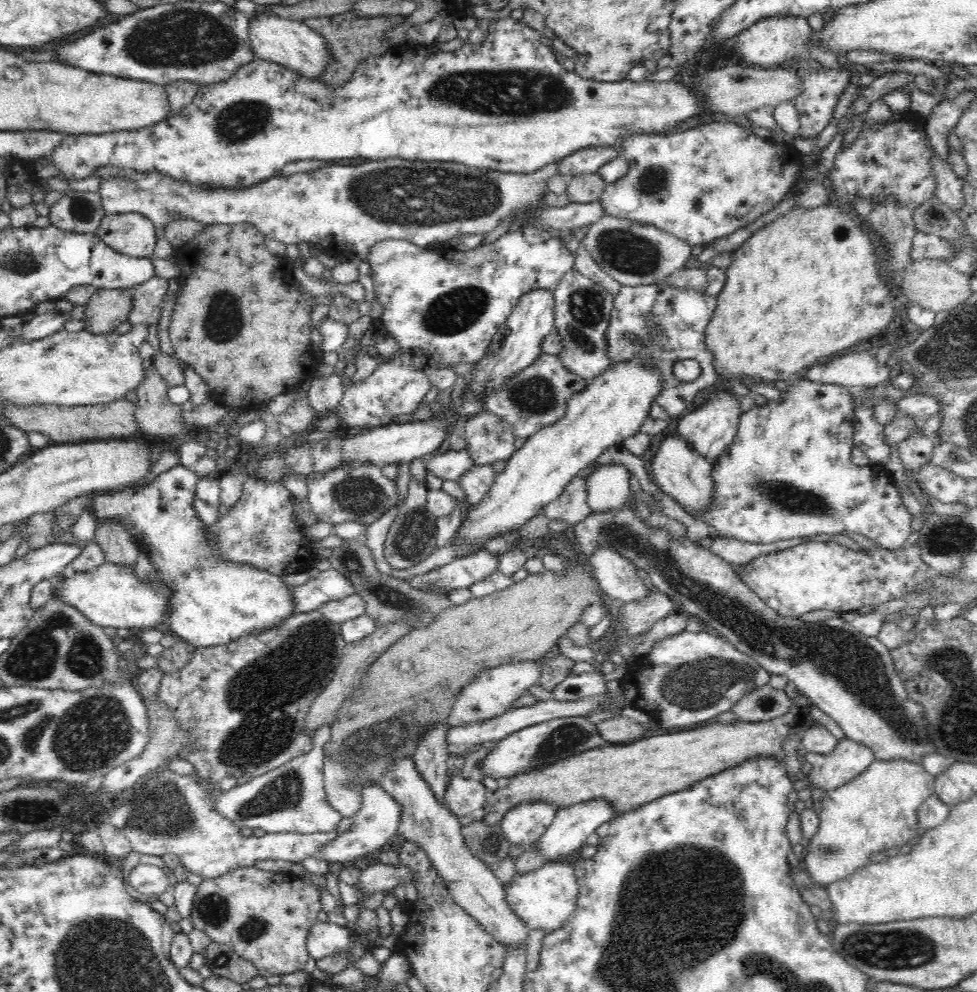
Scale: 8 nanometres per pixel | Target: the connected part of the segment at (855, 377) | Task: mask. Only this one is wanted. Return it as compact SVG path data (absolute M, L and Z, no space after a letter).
M869 351L842 355L826 364L813 364L802 369L797 378L819 382L820 384L839 384L840 386L876 387L888 384L890 367L876 361Z

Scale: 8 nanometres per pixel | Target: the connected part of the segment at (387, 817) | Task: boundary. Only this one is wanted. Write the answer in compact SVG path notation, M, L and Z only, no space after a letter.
M370 784L362 788L362 808L353 817L354 821L348 831L339 834L332 842L322 848L322 859L350 865L356 858L372 857L387 847L392 836L398 833L401 805L378 785Z

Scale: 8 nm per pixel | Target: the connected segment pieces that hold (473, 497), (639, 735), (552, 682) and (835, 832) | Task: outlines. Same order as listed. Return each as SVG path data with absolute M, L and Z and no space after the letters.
M477 465L473 470L462 474L459 484L464 490L465 499L468 500L470 507L478 506L480 500L488 496L488 490L492 488L496 476L490 465Z
M620 714L597 725L602 739L609 744L626 744L643 739L645 727L634 718Z
M558 644L552 646L542 659L538 660L540 664L540 687L546 691L552 692L554 688L564 681L575 668L574 660L567 658L558 647Z
M875 759L852 782L830 790L821 799L818 832L810 840L799 863L809 875L812 886L827 886L842 880L868 864L872 854L913 843L921 834L917 812L935 794L934 780L935 776L922 764L909 760Z

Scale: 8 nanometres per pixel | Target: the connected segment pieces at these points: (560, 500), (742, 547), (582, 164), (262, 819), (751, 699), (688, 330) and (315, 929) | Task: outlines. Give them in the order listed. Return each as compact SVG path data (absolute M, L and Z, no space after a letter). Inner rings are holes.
M574 477L552 502L541 508L549 520L563 520L571 526L582 522L591 514L587 505L587 488L584 477Z
M718 536L713 539L709 546L709 551L720 558L732 563L734 566L743 565L757 556L770 554L777 550L792 548L801 543L806 543L808 537L790 538L772 544L754 544L753 542L742 542L735 538L726 538Z
M607 146L584 148L562 158L558 162L557 172L568 178L578 177L580 174L592 174L618 155L622 155L622 149L614 146L612 148Z
M320 726L320 730L318 730L318 732L316 732L316 736L313 738L314 741L314 746L312 746L312 750L310 750L310 752L308 754L302 754L302 756L298 756L298 758L293 758L292 760L290 760L290 762L286 762L286 764L283 764L282 766L279 766L278 768L275 768L274 770L269 770L266 774L262 774L262 776L257 776L254 778L250 778L246 783L241 784L241 785L236 785L235 787L231 788L228 791L221 791L219 785L214 785L211 784L211 782L207 782L207 780L203 780L203 778L199 778L199 776L197 776L196 774L196 769L194 768L194 766L192 766L187 760L181 759L180 757L174 757L168 764L167 764L167 768L170 770L173 770L174 772L177 772L178 774L182 774L182 775L194 775L194 777L198 777L198 781L200 781L200 783L202 783L202 785L204 785L204 787L206 787L206 789L208 789L209 792L209 798L217 798L217 800L215 801L216 804L216 809L217 812L221 815L224 816L225 818L230 819L230 821L232 821L232 823L236 824L236 826L239 826L240 828L244 828L244 829L253 829L257 832L266 832L266 833L282 833L282 832L296 832L298 834L314 834L316 832L334 832L336 831L336 828L338 828L338 824L340 824L340 821L342 820L342 815L340 815L340 813L338 813L338 811L336 811L329 803L327 800L327 792L325 791L324 788L324 756L325 756L325 752L324 752L324 745L326 745L326 742L329 742L331 738L331 728L329 726Z
M769 684L746 692L732 708L734 716L744 722L768 722L786 714L792 708L792 700L785 690L776 690Z
M665 279L654 284L620 286L613 300L613 312L607 331L606 345L610 364L636 358L648 365L656 365L662 379L662 390L654 398L660 406L675 417L682 414L700 390L716 385L718 373L714 368L714 355L706 347L706 330L717 307L717 297L693 288L678 290L668 286ZM680 360L697 360L701 373L694 381L680 381L672 368Z
M313 922L308 933L307 949L309 956L318 961L332 953L349 951L354 937L355 933L347 927L330 922Z

